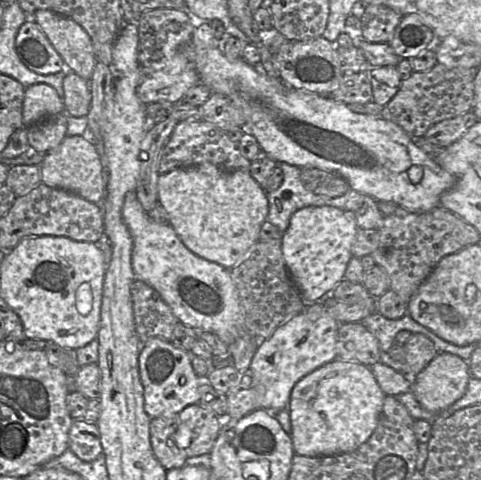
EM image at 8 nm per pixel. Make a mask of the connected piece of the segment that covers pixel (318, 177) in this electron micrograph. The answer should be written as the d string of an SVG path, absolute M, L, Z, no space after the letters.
M301 168L301 180L307 190L320 196L336 198L350 190L343 177L318 168Z

